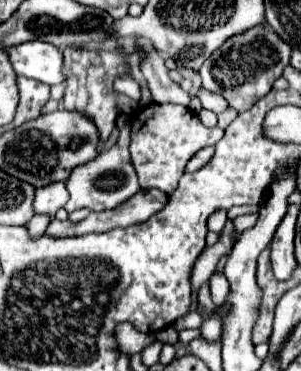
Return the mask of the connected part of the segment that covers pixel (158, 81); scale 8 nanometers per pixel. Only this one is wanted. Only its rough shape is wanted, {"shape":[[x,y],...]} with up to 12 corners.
{"shape":[[147,47],[143,79],[157,103],[189,105],[189,95],[169,79],[161,55]]}

